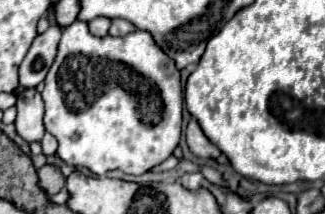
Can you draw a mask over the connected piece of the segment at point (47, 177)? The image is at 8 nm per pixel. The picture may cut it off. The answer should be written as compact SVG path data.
M43 166L41 170L39 170L39 184L41 184L41 188L49 194L49 196L53 196L53 194L57 194L59 190L63 190L65 188L65 184L67 184L67 178L61 174L61 170L57 168L57 166Z

